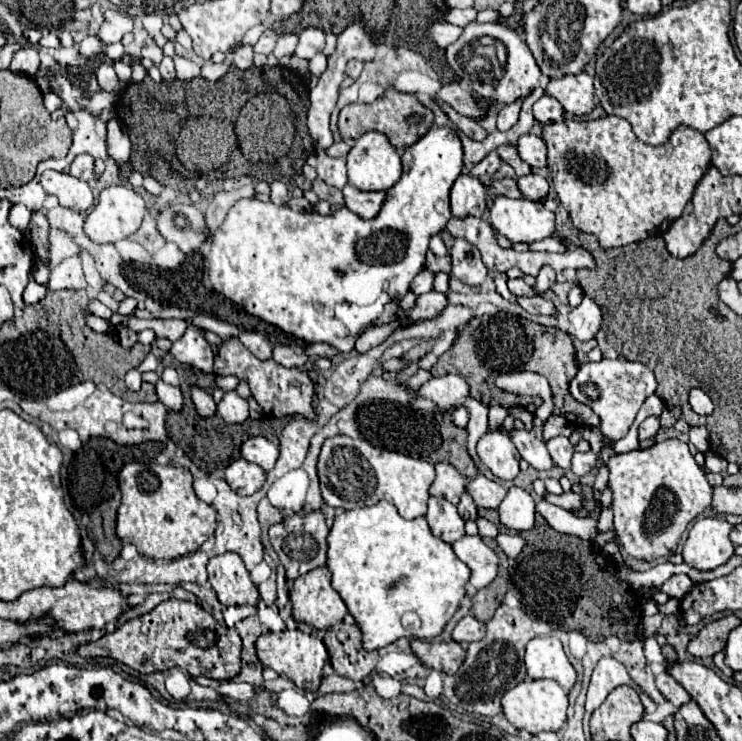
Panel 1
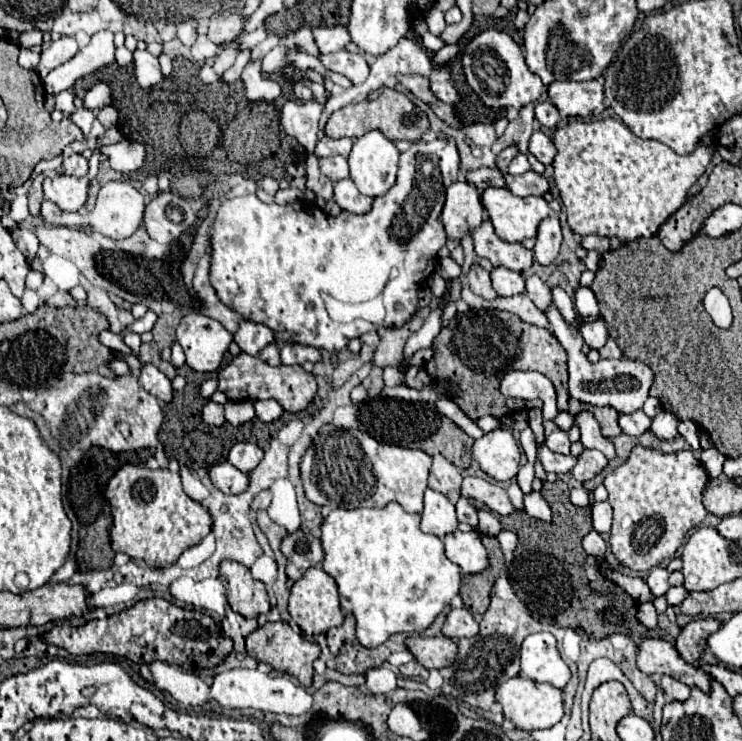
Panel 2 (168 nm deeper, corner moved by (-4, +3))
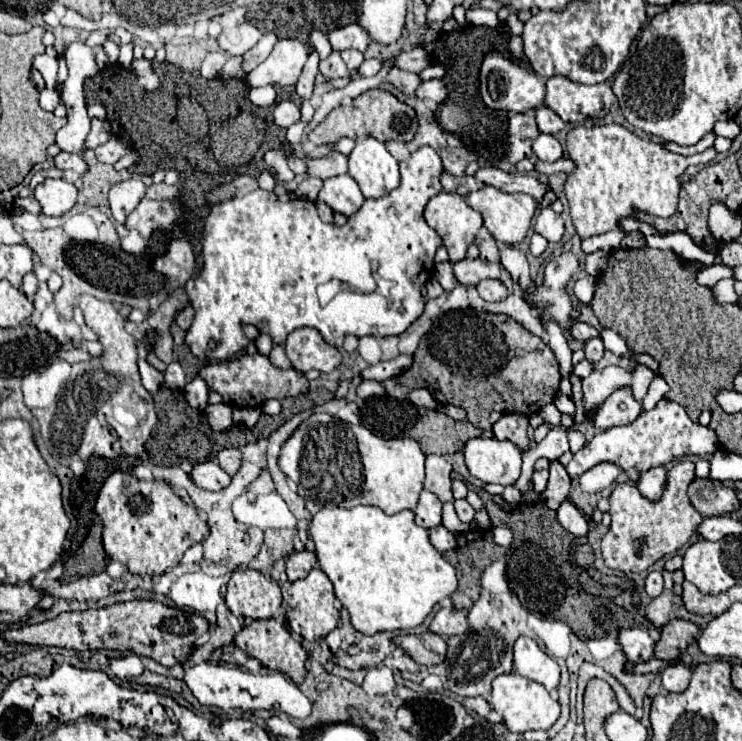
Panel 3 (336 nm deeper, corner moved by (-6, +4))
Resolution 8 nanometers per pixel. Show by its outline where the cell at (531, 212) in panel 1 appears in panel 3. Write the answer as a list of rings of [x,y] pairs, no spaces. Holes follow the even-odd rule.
[[[484,186],[476,192],[470,192],[466,196],[466,200],[474,210],[478,210],[484,216],[484,226],[490,230],[494,240],[504,242],[508,246],[518,246],[526,238],[526,234],[532,226],[532,218],[538,210],[538,202],[532,196],[528,196],[528,194],[506,194],[506,192],[500,192],[498,188],[492,188],[492,186]]]

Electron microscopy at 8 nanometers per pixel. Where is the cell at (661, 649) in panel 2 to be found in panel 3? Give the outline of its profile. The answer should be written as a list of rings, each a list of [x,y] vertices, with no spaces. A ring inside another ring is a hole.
[[[628,628],[620,630],[618,640],[622,644],[622,650],[632,664],[648,662],[654,656],[656,638],[646,628]]]

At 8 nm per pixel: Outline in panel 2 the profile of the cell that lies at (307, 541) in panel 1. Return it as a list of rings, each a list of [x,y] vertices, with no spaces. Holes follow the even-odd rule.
[[[296,531],[292,535],[286,535],[282,541],[282,553],[288,559],[286,575],[290,583],[298,581],[308,567],[320,565],[324,559],[324,549],[320,539],[308,539],[304,531]]]

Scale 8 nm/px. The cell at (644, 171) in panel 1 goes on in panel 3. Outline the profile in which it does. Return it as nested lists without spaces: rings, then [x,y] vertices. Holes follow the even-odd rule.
[[[620,124],[572,128],[566,136],[566,152],[576,168],[568,174],[564,190],[576,234],[582,240],[618,230],[624,218],[634,218],[634,212],[648,212],[662,218],[676,212],[678,176],[688,168],[684,156],[666,150],[658,142],[640,138]]]

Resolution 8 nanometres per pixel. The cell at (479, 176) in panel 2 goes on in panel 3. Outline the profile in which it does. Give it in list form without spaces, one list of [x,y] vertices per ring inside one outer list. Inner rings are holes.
[[[448,172],[442,174],[442,188],[446,192],[456,192],[456,194],[466,196],[468,192],[474,192],[480,186],[484,186],[484,184],[480,184],[480,180],[476,180],[476,176],[452,176]]]

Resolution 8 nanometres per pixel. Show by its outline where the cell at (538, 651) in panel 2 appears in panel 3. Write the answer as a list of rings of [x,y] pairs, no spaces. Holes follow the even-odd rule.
[[[520,636],[514,644],[514,670],[524,678],[540,682],[550,692],[558,688],[560,682],[558,662],[550,654],[546,654],[536,640],[528,636]]]

